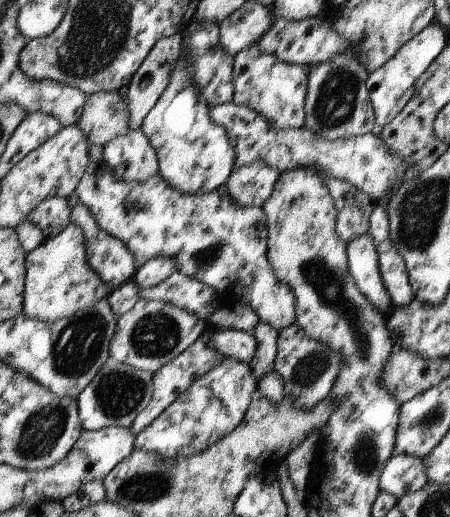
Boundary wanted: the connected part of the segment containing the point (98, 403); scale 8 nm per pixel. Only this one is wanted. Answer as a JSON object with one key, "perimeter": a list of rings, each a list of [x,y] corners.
{"perimeter":[[[109,357],[104,368],[76,398],[84,431],[97,431],[108,427],[130,428],[150,404],[153,390],[153,373],[116,362]]]}

